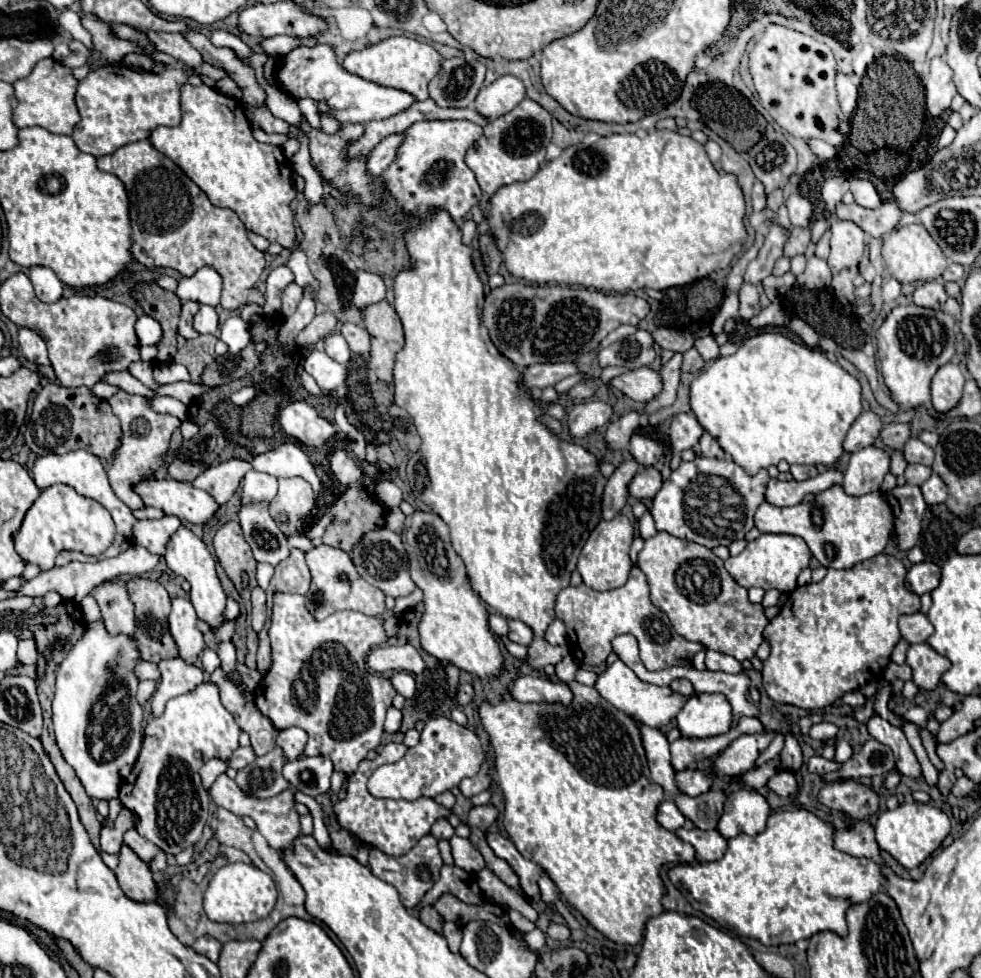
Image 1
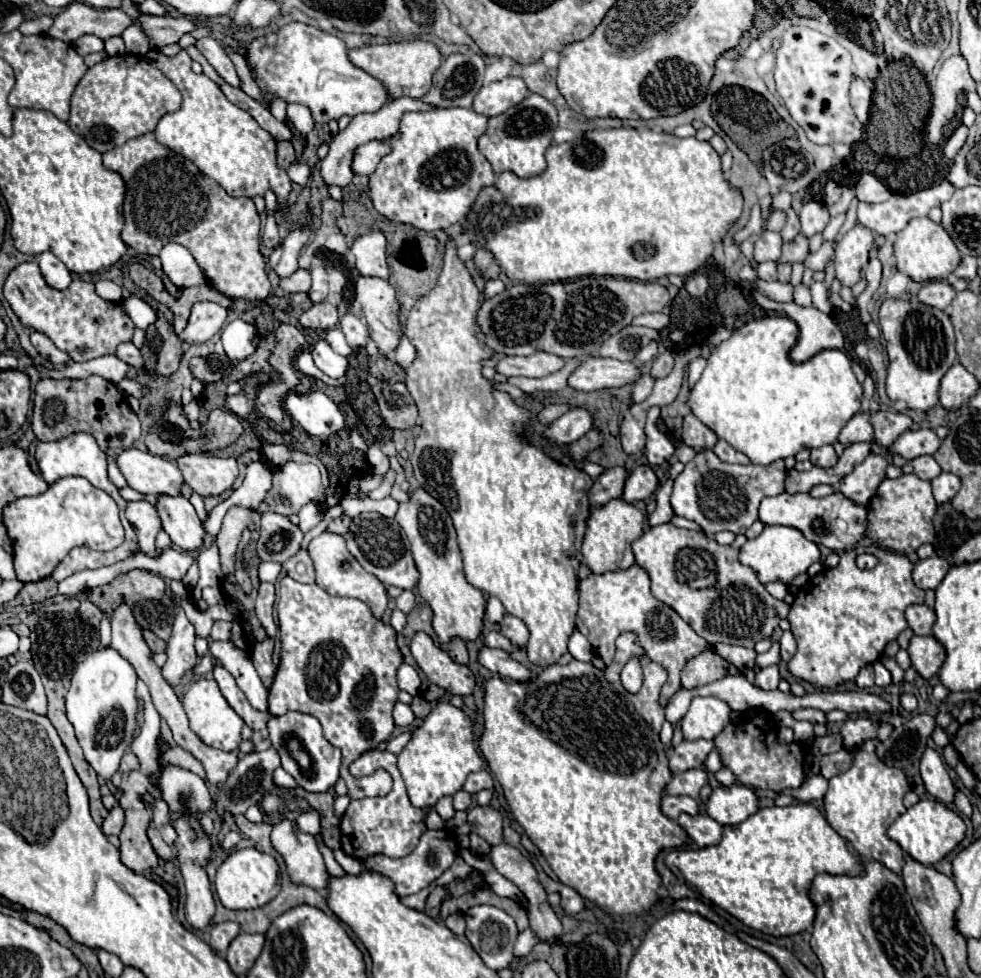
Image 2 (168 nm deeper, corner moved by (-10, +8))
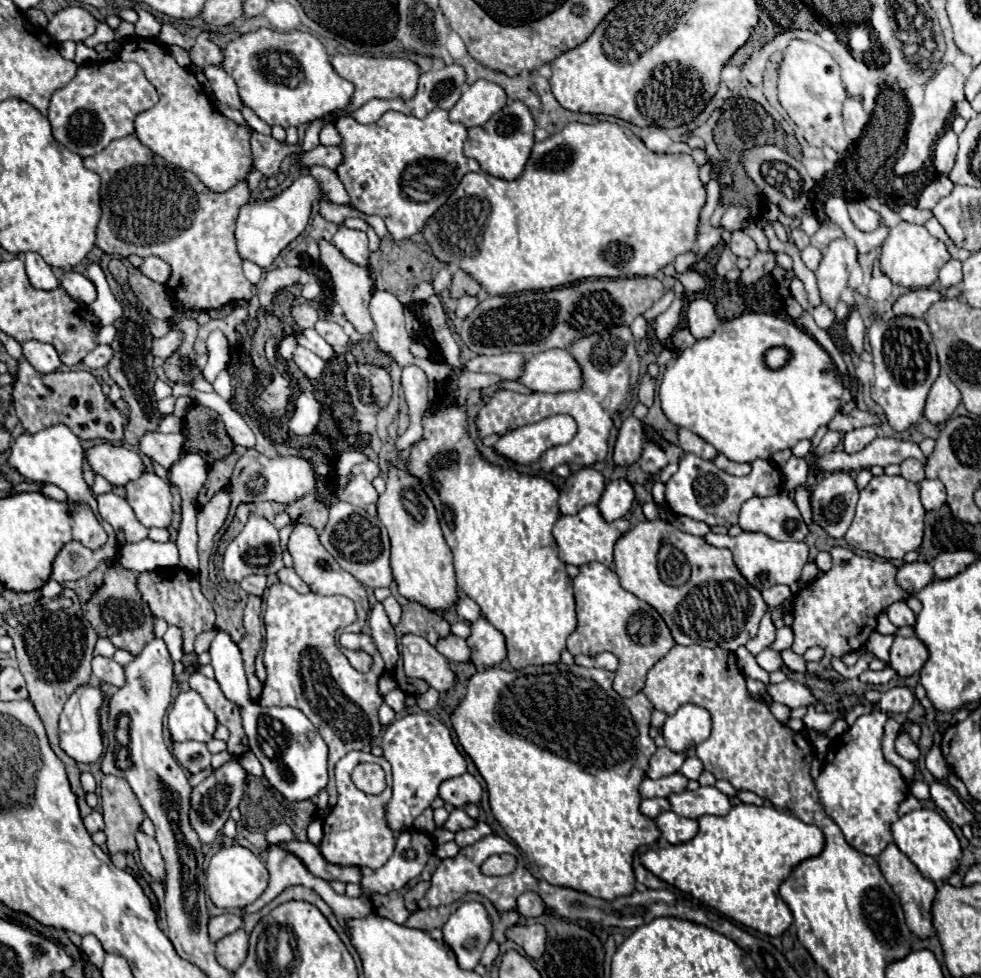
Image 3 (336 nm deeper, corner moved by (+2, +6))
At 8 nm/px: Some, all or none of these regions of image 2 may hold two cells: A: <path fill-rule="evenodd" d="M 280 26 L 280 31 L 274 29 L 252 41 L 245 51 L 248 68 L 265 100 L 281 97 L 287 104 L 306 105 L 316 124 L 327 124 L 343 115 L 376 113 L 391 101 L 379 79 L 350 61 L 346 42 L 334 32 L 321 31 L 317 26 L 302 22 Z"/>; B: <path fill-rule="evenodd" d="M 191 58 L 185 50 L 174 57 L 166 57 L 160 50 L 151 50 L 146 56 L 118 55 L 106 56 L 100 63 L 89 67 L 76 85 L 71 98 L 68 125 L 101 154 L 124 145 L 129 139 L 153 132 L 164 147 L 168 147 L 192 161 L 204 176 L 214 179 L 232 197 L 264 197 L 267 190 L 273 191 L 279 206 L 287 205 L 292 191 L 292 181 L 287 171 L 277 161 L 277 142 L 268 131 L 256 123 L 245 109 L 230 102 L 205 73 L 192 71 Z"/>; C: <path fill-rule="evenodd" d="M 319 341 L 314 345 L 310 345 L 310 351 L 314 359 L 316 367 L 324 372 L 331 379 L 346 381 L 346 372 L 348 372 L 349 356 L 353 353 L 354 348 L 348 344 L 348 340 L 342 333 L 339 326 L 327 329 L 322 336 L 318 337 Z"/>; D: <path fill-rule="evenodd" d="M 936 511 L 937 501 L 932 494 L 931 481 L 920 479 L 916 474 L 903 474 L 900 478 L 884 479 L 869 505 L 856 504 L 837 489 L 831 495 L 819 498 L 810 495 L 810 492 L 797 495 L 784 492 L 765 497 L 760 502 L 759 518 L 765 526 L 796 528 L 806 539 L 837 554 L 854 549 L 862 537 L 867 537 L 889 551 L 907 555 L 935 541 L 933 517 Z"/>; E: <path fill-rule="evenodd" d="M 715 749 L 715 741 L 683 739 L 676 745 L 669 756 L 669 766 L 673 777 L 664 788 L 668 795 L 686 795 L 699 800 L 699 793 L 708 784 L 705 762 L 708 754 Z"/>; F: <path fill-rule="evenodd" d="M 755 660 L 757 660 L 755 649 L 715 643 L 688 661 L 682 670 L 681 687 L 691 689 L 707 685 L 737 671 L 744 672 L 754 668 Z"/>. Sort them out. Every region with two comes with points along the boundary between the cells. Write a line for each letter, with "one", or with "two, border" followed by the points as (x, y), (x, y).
A: one
B: two, border (145, 57), (178, 89), (181, 96), (179, 108), (166, 114), (155, 125), (153, 132)
C: two, border (321, 337), (338, 353), (348, 358)
D: two, border (869, 505), (867, 521), (867, 536)
E: two, border (704, 768), (688, 768), (673, 774)
F: two, border (712, 647), (714, 651), (738, 670)

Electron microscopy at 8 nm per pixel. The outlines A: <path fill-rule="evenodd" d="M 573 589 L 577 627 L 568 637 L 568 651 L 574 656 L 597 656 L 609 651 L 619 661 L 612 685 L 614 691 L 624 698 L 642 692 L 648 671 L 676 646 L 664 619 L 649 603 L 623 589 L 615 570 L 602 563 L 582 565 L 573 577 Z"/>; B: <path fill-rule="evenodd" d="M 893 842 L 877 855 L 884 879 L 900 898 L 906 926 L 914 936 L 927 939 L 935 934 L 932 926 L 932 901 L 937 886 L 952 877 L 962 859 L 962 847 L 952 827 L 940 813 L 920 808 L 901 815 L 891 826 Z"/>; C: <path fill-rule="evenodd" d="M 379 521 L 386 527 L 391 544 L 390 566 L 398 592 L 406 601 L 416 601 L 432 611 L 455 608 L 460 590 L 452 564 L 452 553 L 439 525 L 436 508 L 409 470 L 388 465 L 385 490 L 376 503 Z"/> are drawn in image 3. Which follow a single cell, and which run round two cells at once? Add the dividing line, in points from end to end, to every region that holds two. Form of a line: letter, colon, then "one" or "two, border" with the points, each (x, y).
A: one
B: two, border (893, 841), (897, 848), (923, 876), (938, 884)
C: one

